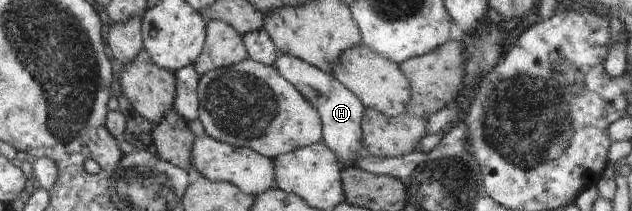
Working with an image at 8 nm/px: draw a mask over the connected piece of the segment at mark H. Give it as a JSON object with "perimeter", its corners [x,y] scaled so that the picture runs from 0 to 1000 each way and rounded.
{"perimeter":[[[443,256],[434,303],[437,332],[500,517],[509,592],[509,673],[536,749],[541,787],[560,782],[560,739],[574,725],[573,555],[578,502],[554,436],[527,346],[516,351],[505,322],[459,256]]]}

